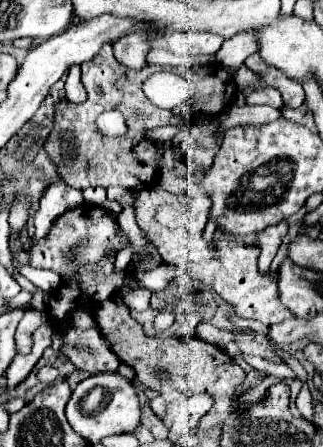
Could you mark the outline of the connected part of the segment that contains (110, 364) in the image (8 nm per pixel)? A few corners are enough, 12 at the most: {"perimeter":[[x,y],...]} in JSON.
{"perimeter":[[64,328],[68,358],[74,358],[74,342],[90,342],[90,356],[70,360],[76,368],[116,372],[120,360],[96,328]]}

